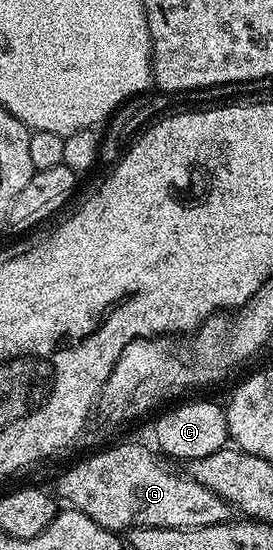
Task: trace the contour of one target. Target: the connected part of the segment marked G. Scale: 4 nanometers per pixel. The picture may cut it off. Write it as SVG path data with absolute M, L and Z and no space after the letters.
M114 445L105 449L75 460L69 466L71 469L58 477L57 496L62 496L69 508L88 515L92 523L105 529L129 531L199 529L231 520L232 506L227 501L220 499L216 491L208 491L208 487L193 481L185 472L173 473L166 469L167 462L153 448Z

